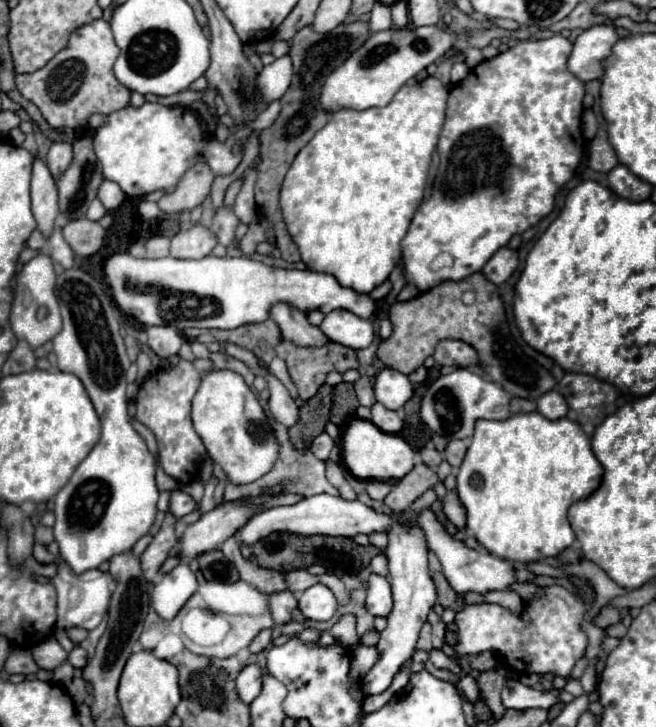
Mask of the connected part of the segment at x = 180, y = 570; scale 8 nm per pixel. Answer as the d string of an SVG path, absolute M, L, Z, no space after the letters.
M181 562L171 572L163 574L159 582L155 582L151 592L151 604L161 618L171 620L195 592L197 578L189 570L189 566Z

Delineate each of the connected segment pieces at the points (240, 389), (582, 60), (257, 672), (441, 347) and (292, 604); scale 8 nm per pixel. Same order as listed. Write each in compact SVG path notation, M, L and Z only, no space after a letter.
M213 370L207 376L203 376L201 386L193 398L193 428L195 432L201 436L207 454L211 456L213 462L217 462L223 472L227 474L227 480L233 484L251 484L255 480L259 480L261 476L265 476L277 462L279 458L279 442L275 438L273 428L269 426L269 420L259 404L259 400L255 398L255 394L249 390L249 386L245 384L245 380L231 372L231 370Z
M613 26L587 28L573 44L567 68L583 82L603 76L603 62L611 56L613 46L619 42L619 34Z
M249 664L241 670L241 674L237 676L237 692L243 702L249 704L261 694L263 676L265 676L265 670L259 668L257 664Z
M441 340L433 354L439 366L471 366L477 364L477 352L461 340Z
M279 592L275 596L269 596L269 606L273 620L277 624L287 624L293 620L293 610L297 608L297 598L293 592Z

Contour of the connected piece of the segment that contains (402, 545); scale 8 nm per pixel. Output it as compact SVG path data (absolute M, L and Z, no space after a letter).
M427 490L407 510L401 510L401 512L385 510L393 518L393 522L391 522L391 526L387 530L389 546L387 546L385 554L389 558L389 584L393 588L395 608L387 616L387 628L381 632L381 638L377 642L377 650L381 654L379 662L363 678L363 694L367 694L367 696L369 694L381 694L381 692L385 692L391 686L391 680L397 674L399 666L413 656L415 644L417 644L417 638L419 638L419 630L421 630L421 626L427 620L427 612L437 602L435 586L433 586L433 580L431 580L429 568L427 568L427 540L425 540L425 532L417 524L419 514L423 510L431 508L431 504L435 500L437 500L435 492Z

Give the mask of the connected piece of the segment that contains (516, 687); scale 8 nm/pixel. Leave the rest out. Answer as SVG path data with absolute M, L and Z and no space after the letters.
M507 680L501 698L505 708L515 708L515 710L527 710L527 708L551 708L557 702L557 690L549 692L537 692L519 680Z

